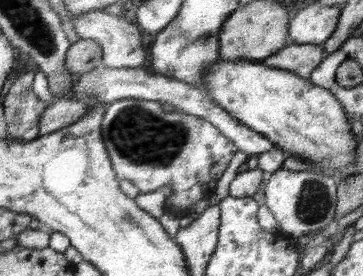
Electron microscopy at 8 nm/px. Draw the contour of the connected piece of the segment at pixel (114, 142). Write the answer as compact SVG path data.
M125 98L109 103L100 122L100 134L106 150L110 153L116 175L120 181L128 180L140 193L152 192L163 186L171 186L171 193L166 197L166 212L172 215L185 216L186 210L196 202L206 198L214 192L216 182L228 168L230 160L234 158L238 147L225 135L219 127L208 119L186 114L179 109L166 112L162 103L155 100L139 98Z

